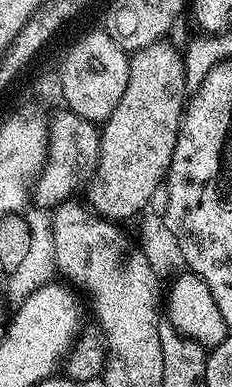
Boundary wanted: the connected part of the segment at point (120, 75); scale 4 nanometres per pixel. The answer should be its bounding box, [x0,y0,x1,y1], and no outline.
[60,30,130,126]

